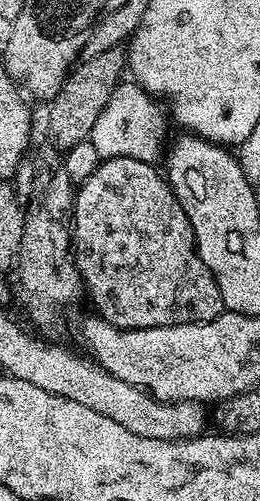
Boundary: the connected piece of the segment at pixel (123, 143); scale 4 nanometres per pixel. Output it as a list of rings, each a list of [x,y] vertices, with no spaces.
[[[122,81],[118,83],[113,88],[113,92],[110,93],[109,100],[106,101],[105,107],[99,113],[93,128],[91,129],[88,140],[93,143],[101,157],[108,157],[110,155],[135,157],[144,163],[156,164],[158,160],[162,158],[163,143],[161,147],[161,141],[165,137],[166,116],[163,114],[163,111],[163,116],[161,116],[160,110],[162,111],[162,108],[158,106],[153,96],[148,95],[142,87],[137,86],[137,84],[132,81]]]

